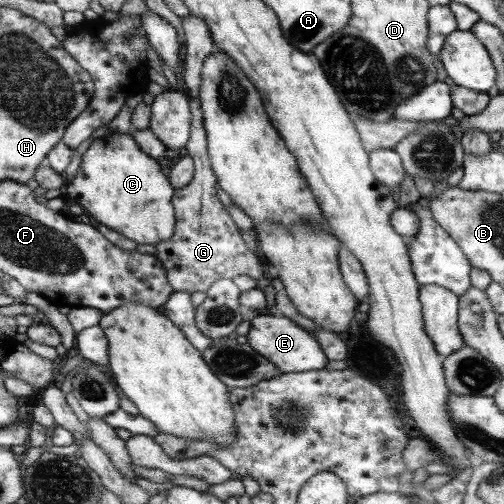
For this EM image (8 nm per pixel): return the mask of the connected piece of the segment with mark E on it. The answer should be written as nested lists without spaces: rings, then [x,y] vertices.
[[[264,311],[250,321],[250,330],[246,336],[247,344],[257,354],[274,363],[278,374],[326,369],[326,364],[329,361],[316,336],[284,316],[277,317]]]

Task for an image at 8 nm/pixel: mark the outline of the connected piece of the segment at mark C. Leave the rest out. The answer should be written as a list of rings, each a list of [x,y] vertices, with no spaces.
[[[119,131],[111,132],[109,135],[100,137],[99,139],[93,141],[93,144],[83,155],[83,163],[79,172],[76,177],[66,185],[65,192],[67,193],[69,202],[81,205],[87,214],[90,212],[90,214],[92,214],[94,218],[98,218],[102,224],[116,230],[117,232],[120,232],[121,234],[124,234],[125,236],[128,236],[128,238],[132,240],[136,240],[138,245],[148,244],[156,246],[160,242],[167,242],[168,240],[171,240],[171,237],[175,235],[175,208],[172,208],[172,194],[175,194],[174,185],[170,186],[168,178],[162,174],[162,168],[160,168],[160,164],[156,162],[156,159],[148,156],[148,153],[145,153],[143,149],[140,148],[140,145],[136,143],[136,137],[132,135],[132,131],[128,134],[124,134]]]

